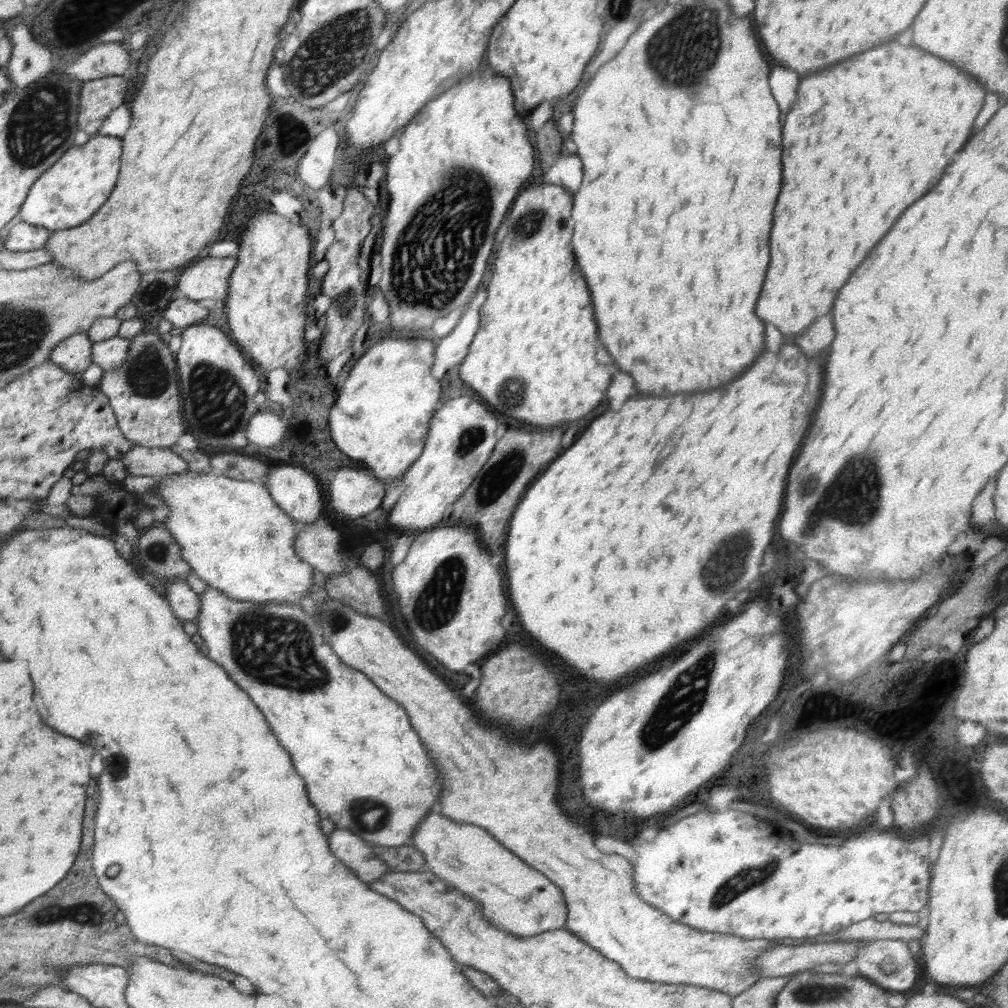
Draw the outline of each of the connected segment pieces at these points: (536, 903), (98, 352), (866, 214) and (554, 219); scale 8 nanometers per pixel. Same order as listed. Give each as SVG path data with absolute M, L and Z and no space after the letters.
M437 809L416 826L410 844L424 853L424 866L421 870L430 871L448 882L450 887L473 901L484 914L485 920L508 934L520 938L536 936L549 930L564 928L567 924L567 905L562 891L546 875L530 867L528 863L514 855L512 851L502 846L491 834L479 826L458 823L443 816Z
M120 335L93 342L93 362L104 370L116 369L124 364L129 356L131 345L132 342L130 342L129 338L121 337Z
M894 39L866 50L864 58L854 56L854 58L848 58L846 62L830 66L828 70L820 70L816 74L802 78L802 82L798 84L794 106L788 112L788 116L784 120L784 130L782 130L782 166L784 166L782 192L778 196L778 204L774 210L774 228L772 228L769 238L769 249L772 250L770 264L758 298L756 314L764 322L772 322L774 326L778 326L778 330L782 330L784 334L798 334L805 330L808 324L814 323L818 316L826 314L828 308L832 306L838 290L842 288L842 284L850 278L854 268L866 258L866 254L874 248L874 244L888 232L888 228L894 224L894 220L912 202L922 198L926 192L930 192L938 184L938 180L940 180L944 168L950 164L952 156L968 140L976 114L980 112L980 108L984 104L984 96L986 96L986 88L974 76L963 72L954 63L942 60L914 44L906 46Z
M543 180L540 185L536 183L536 185L526 187L522 194L516 197L514 206L510 210L510 216L508 216L508 222L510 222L508 234L506 234L506 238L502 242L502 250L500 250L500 254L496 258L496 274L492 276L492 282L486 284L488 296L486 296L486 302L482 304L482 308L480 308L480 328L478 328L476 336L474 336L468 354L459 366L459 377L462 382L470 386L476 392L476 396L486 400L492 406L492 410L502 412L500 414L501 419L509 422L516 420L516 425L526 422L526 424L540 426L540 428L550 429L550 426L552 428L566 427L568 420L578 420L584 414L588 414L594 406L600 404L600 400L604 398L606 388L608 388L608 384L612 380L612 374L616 372L614 360L610 358L608 350L600 342L598 324L594 320L594 306L592 306L592 298L590 298L590 292L588 292L588 284L586 284L586 280L584 280L584 276L582 276L582 272L580 272L580 268L576 264L575 254L572 252L573 248L570 248L570 238L572 238L572 230L574 230L574 220L570 216L572 200L574 200L574 194L568 188L546 183Z

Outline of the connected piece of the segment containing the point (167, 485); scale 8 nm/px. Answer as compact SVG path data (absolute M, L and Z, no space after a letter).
M180 472L180 474L168 474L161 480L161 484L156 488L157 495L164 501L169 513L164 521L159 521L159 525L165 526L172 537L176 539L178 545L182 547L182 558L190 565L191 570L196 572L196 576L204 581L207 581L209 587L220 590L234 600L242 602L272 602L272 604L298 604L304 596L308 596L308 591L314 586L314 567L308 562L300 559L295 554L294 540L298 536L298 530L302 528L302 523L293 519L289 514L286 514L270 496L270 491L266 485L259 481L236 481L222 474L214 474L214 472Z

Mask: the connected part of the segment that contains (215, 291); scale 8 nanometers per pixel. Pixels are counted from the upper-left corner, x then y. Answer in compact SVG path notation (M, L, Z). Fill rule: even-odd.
M203 255L184 271L178 272L177 290L180 296L192 300L226 298L230 286L230 274L238 259L236 257L216 258Z

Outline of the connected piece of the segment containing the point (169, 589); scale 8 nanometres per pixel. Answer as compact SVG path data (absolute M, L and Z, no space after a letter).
M184 580L164 582L166 598L175 616L184 621L196 622L200 612L200 596Z

